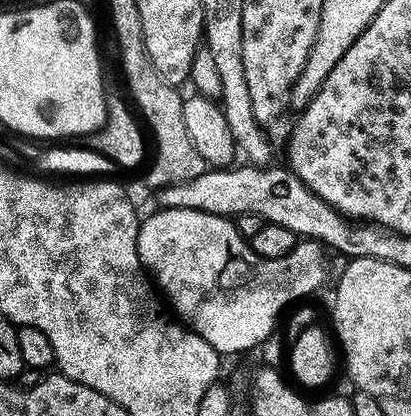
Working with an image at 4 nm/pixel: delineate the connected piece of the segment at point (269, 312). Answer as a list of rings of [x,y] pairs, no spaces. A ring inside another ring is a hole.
[[[162,208],[156,209],[156,214],[151,214],[148,216],[148,218],[144,217],[142,219],[140,228],[139,228],[139,261],[144,266],[144,269],[152,276],[152,279],[156,282],[156,285],[158,286],[158,289],[164,294],[164,297],[166,296],[171,300],[174,308],[179,312],[178,317],[190,328],[192,329],[196,334],[201,335],[201,337],[206,340],[207,343],[210,344],[210,346],[217,351],[221,356],[227,356],[227,354],[243,354],[246,352],[246,350],[251,350],[254,348],[254,346],[259,346],[262,344],[263,341],[266,340],[267,337],[270,336],[271,333],[275,330],[275,321],[279,318],[279,313],[282,312],[283,309],[286,308],[287,305],[290,304],[290,302],[293,302],[292,304],[298,303],[300,300],[298,298],[303,298],[306,296],[306,294],[311,294],[314,292],[315,289],[318,288],[319,285],[322,284],[322,282],[326,283],[328,281],[328,265],[329,265],[329,258],[328,255],[323,255],[325,253],[324,247],[320,245],[320,243],[314,241],[314,240],[299,240],[296,241],[295,247],[293,248],[293,252],[289,252],[289,256],[281,256],[280,258],[262,258],[261,256],[257,256],[257,252],[253,252],[253,248],[251,247],[250,241],[246,237],[242,238],[241,235],[239,235],[239,230],[237,227],[234,226],[232,219],[230,217],[221,215],[221,214],[207,214],[204,210],[165,210]]]

